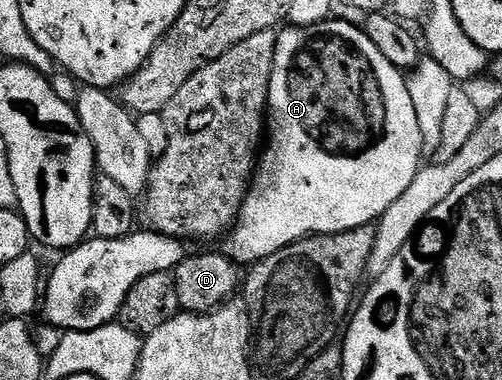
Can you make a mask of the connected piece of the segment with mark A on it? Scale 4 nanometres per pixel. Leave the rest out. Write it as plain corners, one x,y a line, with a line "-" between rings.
326,20
315,24
314,26
295,26
292,24
286,25
284,29
278,33
277,47
275,48
275,64
271,72
271,84
269,85
269,105
267,107
267,141
264,143
263,149
259,154
257,169
253,175
252,183
249,187
249,192
245,196
244,202
241,203
241,211
236,222
233,223
228,231
227,237
224,239
224,253
228,254
234,262
238,264
252,264
261,262
267,256
271,256
275,252
279,252
285,246
291,245
292,242
297,242
301,238
308,238
311,234
338,234
344,230
354,230
360,226
367,226
376,223
383,212
387,212
387,208
391,208
391,204
395,204
395,200
399,200
399,196
403,196
403,192
407,188
407,184
411,184
411,180
415,180
417,171
423,165
424,142
423,135
419,130
419,121
416,116
415,107
411,102
411,92
406,75
395,68
395,64
391,64
391,60
387,60
387,56
383,56
383,52
379,52
379,48
375,48
375,44
371,44
371,40
366,36
364,29
360,25
352,26
349,22
333,22
334,20

